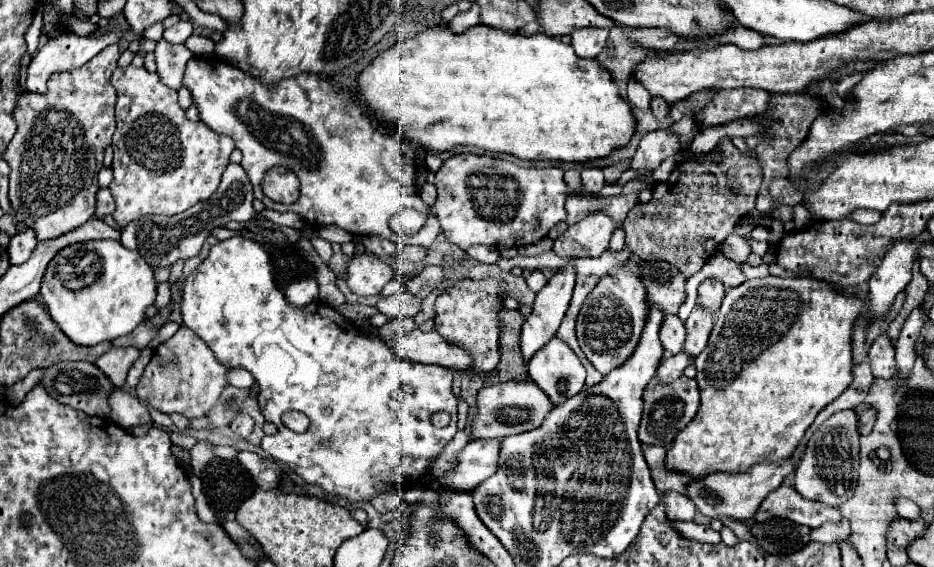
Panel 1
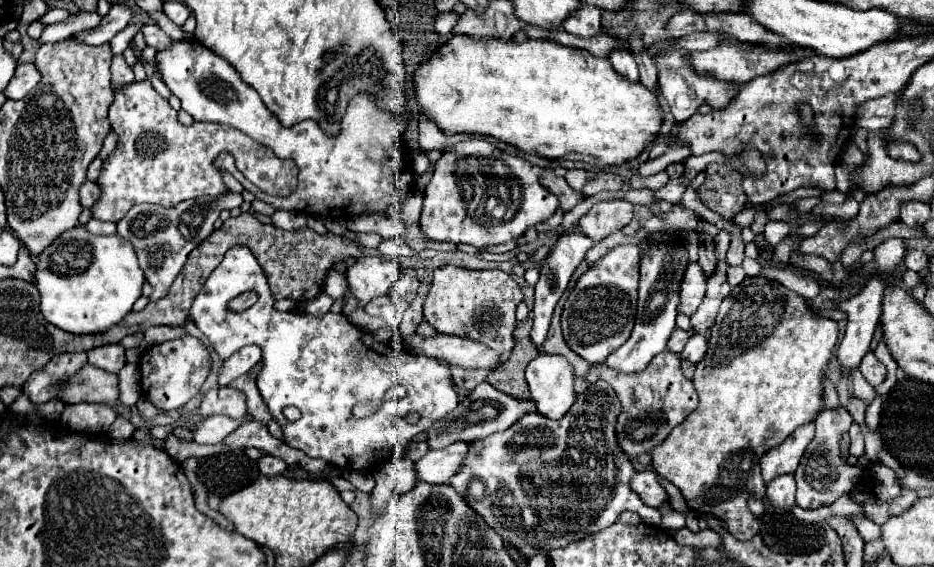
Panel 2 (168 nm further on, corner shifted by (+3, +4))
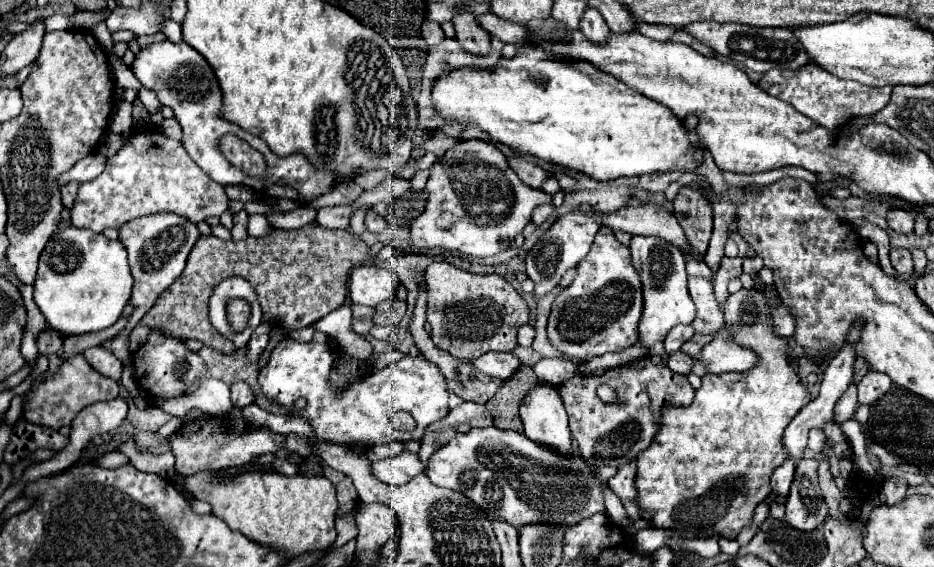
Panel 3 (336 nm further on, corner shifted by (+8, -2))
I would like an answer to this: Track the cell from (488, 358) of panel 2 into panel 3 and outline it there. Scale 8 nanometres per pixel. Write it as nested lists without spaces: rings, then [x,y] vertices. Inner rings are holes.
[[[486,352],[480,358],[470,360],[470,364],[488,376],[506,380],[520,366],[520,360],[512,352]]]

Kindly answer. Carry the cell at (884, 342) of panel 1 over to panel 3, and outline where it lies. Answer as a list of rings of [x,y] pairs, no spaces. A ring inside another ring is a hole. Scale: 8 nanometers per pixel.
[[[868,370],[858,384],[858,404],[872,404],[884,396],[892,386],[892,380],[876,370]]]

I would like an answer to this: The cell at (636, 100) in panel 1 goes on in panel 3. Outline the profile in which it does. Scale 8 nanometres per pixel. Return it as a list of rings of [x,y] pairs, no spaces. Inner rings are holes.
[[[588,8],[588,12],[584,12],[584,16],[580,20],[580,30],[584,32],[584,36],[588,40],[592,40],[596,44],[606,42],[608,36],[610,36],[608,24],[604,24],[604,18],[594,8]]]

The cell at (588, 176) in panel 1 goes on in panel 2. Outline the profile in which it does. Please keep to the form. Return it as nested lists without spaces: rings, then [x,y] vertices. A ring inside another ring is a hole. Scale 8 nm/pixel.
[[[567,170],[565,180],[573,190],[581,190],[585,186],[585,182],[589,180],[589,172],[585,172],[585,170]]]

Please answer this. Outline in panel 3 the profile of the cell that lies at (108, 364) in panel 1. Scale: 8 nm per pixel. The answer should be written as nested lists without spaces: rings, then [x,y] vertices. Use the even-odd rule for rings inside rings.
[[[94,346],[94,348],[88,348],[84,352],[84,358],[86,362],[100,374],[104,374],[106,378],[112,378],[112,380],[120,380],[122,376],[122,364],[120,360],[116,360],[116,356],[112,356],[112,352],[108,352],[106,348],[102,346]]]

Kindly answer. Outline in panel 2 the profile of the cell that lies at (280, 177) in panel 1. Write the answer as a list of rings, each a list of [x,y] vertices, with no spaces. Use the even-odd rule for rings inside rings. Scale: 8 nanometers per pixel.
[[[149,80],[133,82],[131,86],[117,90],[115,102],[109,108],[109,120],[111,120],[111,128],[119,136],[119,142],[117,142],[117,148],[109,154],[109,158],[103,162],[103,170],[97,180],[101,188],[101,196],[91,208],[91,216],[97,220],[119,222],[129,212],[131,206],[141,202],[175,206],[177,202],[199,198],[199,196],[217,198],[225,194],[227,186],[221,178],[221,172],[213,166],[215,156],[221,152],[231,152],[236,159],[238,169],[263,192],[291,194],[297,188],[297,166],[291,160],[279,160],[267,146],[253,142],[253,138],[249,138],[247,134],[241,134],[237,128],[231,128],[225,124],[213,124],[213,122],[193,122],[191,126],[179,124],[177,112],[169,106],[169,102],[165,102],[153,90]]]

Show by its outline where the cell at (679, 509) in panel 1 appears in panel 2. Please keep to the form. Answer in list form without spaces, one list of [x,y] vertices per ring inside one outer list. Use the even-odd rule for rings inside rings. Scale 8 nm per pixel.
[[[637,470],[633,476],[633,492],[651,508],[657,508],[659,504],[669,504],[665,488],[659,484],[659,478],[655,476],[653,470]]]

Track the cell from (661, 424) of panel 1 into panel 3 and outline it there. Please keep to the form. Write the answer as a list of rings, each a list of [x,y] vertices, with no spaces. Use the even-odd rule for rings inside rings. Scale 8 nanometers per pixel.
[[[648,356],[612,368],[602,376],[578,372],[572,380],[560,384],[558,390],[570,416],[570,432],[576,440],[578,452],[594,468],[620,468],[634,462],[636,456],[646,450],[658,434],[662,408],[666,404],[688,406],[694,398],[694,388],[688,384],[686,376],[672,372],[664,362],[654,364]],[[600,384],[608,384],[618,394],[616,404],[604,404],[596,396],[596,388]]]

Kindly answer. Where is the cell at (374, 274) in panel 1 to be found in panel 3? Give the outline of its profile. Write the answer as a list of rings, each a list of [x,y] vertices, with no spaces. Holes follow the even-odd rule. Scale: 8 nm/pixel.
[[[356,266],[350,272],[348,296],[352,304],[378,306],[394,296],[398,276],[382,266]]]

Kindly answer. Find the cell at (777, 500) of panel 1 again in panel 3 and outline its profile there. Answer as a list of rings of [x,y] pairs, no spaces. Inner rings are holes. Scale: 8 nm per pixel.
[[[784,460],[784,464],[780,464],[780,466],[774,470],[770,484],[772,484],[772,492],[774,492],[778,498],[786,498],[786,496],[788,496],[788,488],[790,488],[794,470],[796,470],[796,464],[792,464],[792,460]]]

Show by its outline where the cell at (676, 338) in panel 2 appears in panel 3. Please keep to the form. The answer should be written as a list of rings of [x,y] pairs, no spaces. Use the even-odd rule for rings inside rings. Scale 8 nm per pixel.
[[[682,350],[668,354],[666,362],[668,362],[668,368],[672,368],[672,372],[680,372],[680,374],[688,374],[692,368],[692,358]]]

